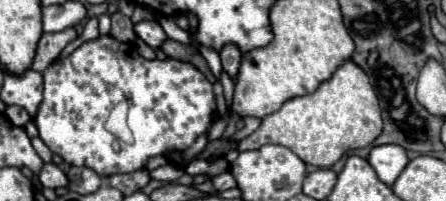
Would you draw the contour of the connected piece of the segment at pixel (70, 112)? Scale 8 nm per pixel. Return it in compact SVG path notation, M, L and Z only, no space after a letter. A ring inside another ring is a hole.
M113 36L83 42L65 60L51 64L43 72L43 82L43 104L33 118L39 138L67 164L87 166L103 178L141 170L153 156L189 148L209 130L217 110L213 84L191 62L147 60L131 44L121 44ZM121 100L129 102L129 126L135 142L120 150L118 140L105 130L105 120Z

